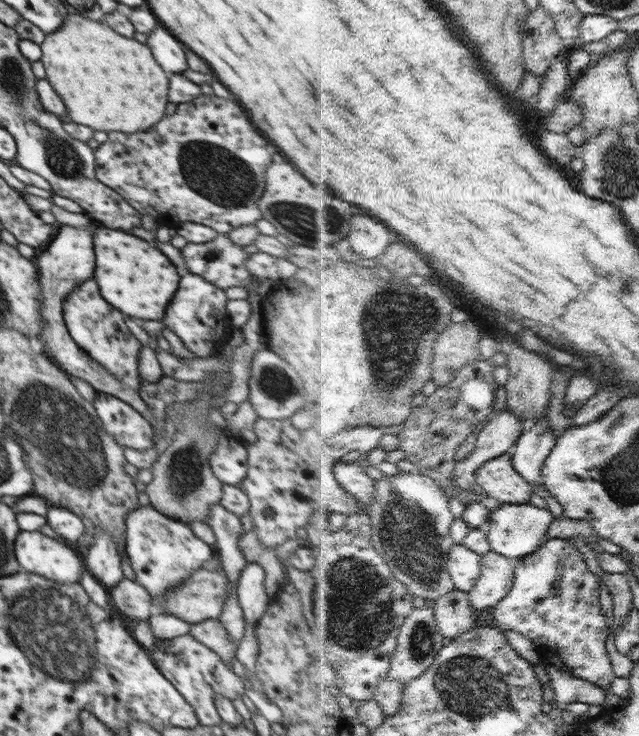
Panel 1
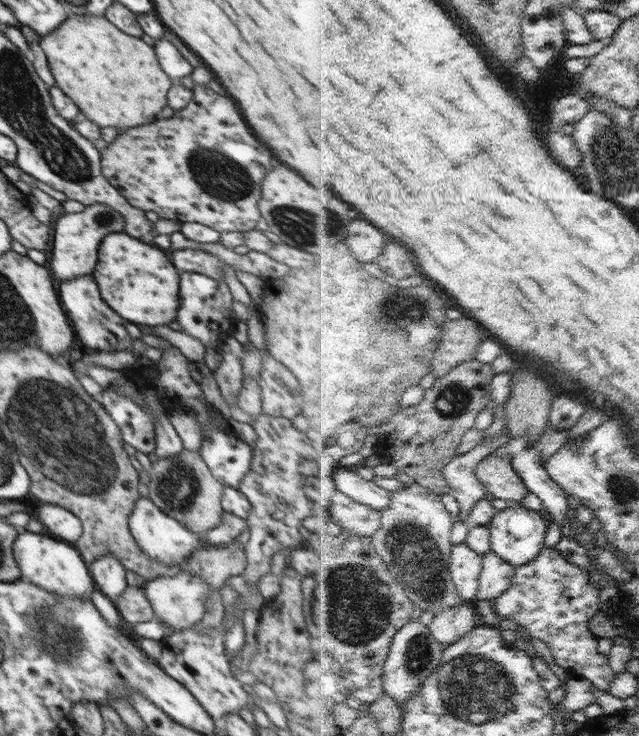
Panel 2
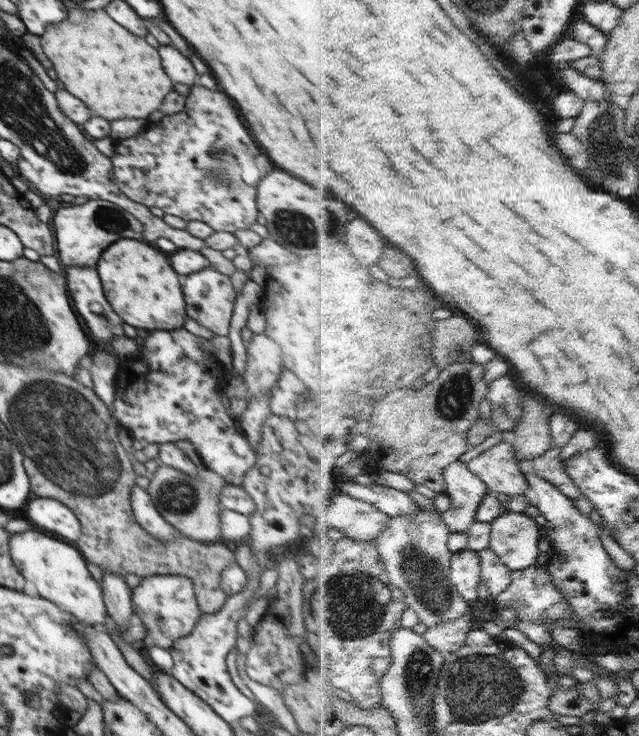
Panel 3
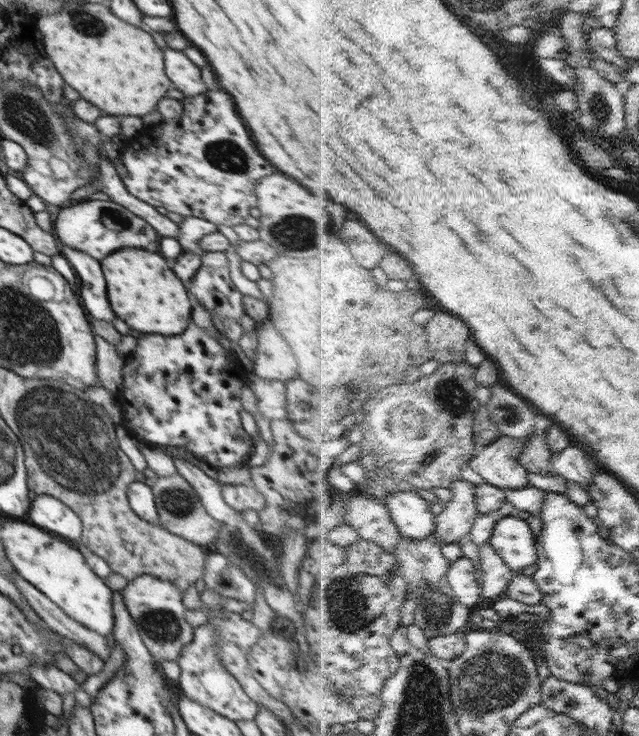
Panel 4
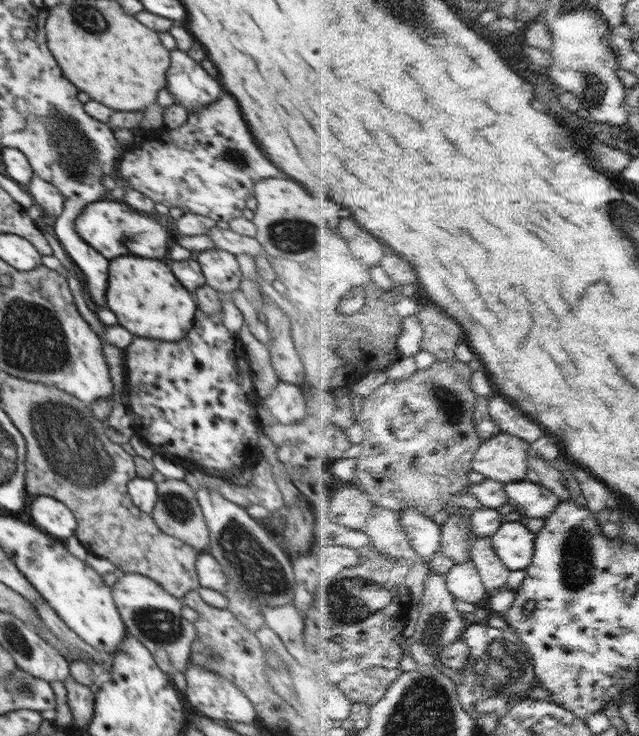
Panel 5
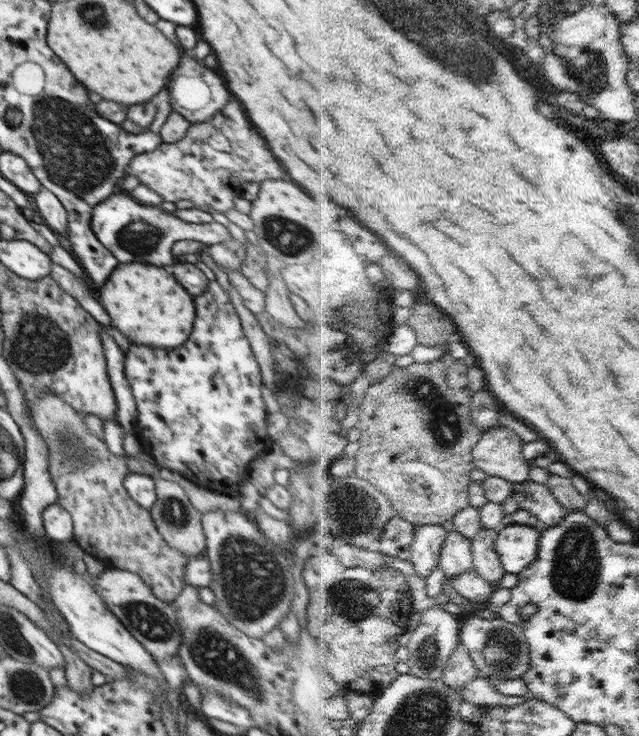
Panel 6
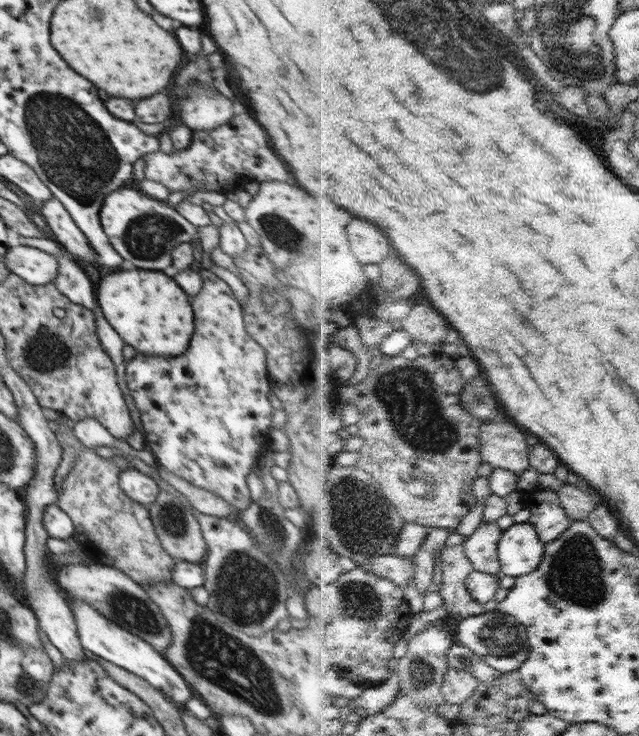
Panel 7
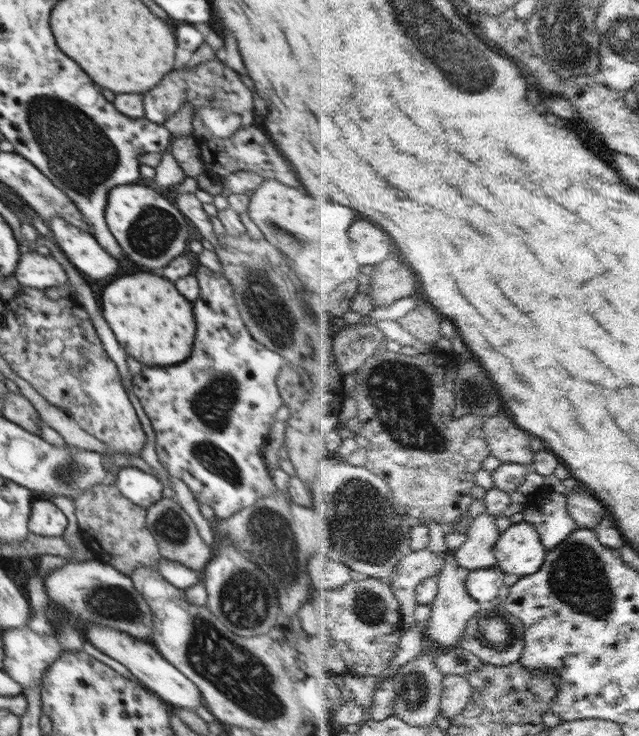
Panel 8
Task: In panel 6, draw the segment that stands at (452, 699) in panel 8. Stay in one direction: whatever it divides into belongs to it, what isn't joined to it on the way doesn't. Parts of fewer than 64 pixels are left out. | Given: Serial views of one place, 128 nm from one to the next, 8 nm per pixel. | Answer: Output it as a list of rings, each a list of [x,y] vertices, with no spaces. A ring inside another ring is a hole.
[[[462,644],[448,661],[445,668],[445,683],[460,692],[480,676],[482,676],[482,672],[471,652]]]

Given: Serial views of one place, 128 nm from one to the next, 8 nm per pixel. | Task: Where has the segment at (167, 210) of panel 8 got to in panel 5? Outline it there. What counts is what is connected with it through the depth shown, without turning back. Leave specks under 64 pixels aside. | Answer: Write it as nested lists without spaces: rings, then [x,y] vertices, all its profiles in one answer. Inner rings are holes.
[[[105,198],[88,204],[76,219],[76,232],[102,256],[108,260],[118,256],[142,256],[142,258],[164,258],[168,252],[168,242],[174,238],[176,226],[161,223],[158,217],[138,212],[124,201]],[[214,225],[205,232],[205,235],[214,241],[216,247],[235,255],[240,252],[246,252],[253,258],[258,254],[266,255],[262,245],[255,238],[243,237],[232,229],[224,229]]]

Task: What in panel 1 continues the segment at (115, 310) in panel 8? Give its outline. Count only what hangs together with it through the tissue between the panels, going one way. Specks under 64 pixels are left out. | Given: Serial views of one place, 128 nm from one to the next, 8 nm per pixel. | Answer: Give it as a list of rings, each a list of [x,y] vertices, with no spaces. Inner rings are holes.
[[[100,228],[94,240],[96,250],[96,272],[94,280],[108,304],[118,308],[122,314],[142,320],[162,320],[166,306],[178,288],[178,272],[174,264],[146,240],[120,230]]]

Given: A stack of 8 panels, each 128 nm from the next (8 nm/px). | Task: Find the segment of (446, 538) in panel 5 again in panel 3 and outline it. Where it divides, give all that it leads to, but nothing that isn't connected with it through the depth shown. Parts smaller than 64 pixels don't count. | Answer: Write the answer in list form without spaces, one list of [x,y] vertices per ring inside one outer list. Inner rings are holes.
[[[454,462],[445,473],[446,494],[451,499],[451,508],[443,515],[451,532],[469,533],[479,520],[479,510],[490,491],[487,485],[470,471],[469,464]]]

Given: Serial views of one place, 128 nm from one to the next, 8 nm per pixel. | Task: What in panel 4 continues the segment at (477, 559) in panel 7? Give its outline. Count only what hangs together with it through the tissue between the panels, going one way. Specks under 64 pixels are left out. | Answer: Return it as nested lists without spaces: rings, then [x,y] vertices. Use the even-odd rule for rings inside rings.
[[[493,542],[480,546],[481,566],[483,567],[483,594],[495,599],[504,596],[516,571],[508,561],[496,550]]]

